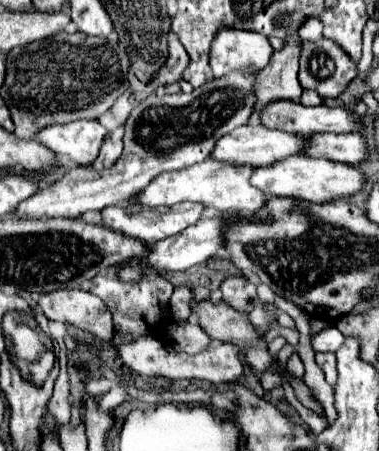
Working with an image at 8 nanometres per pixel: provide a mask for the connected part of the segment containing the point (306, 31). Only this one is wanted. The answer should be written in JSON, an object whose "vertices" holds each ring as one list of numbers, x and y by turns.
{"vertices":[[309,18,307,24,301,28,301,38,303,40,317,40,321,36,323,30,323,22,319,22,317,18]]}

